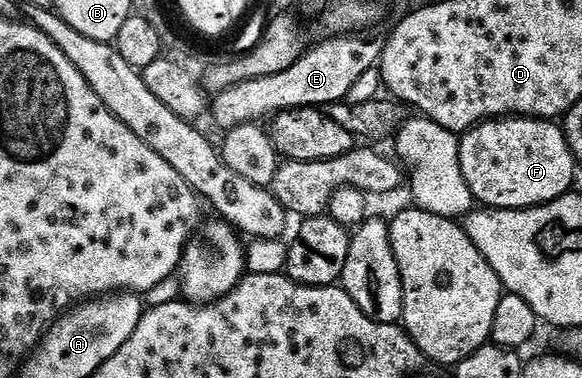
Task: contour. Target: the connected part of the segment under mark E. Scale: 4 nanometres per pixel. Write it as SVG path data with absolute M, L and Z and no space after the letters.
M328 38L324 44L307 47L301 58L292 62L288 70L280 74L268 74L264 78L256 78L248 82L240 82L228 90L217 93L212 100L212 112L214 108L214 120L222 127L222 130L239 128L242 124L253 124L261 121L261 116L265 118L273 117L279 112L286 112L290 108L317 108L331 104L341 104L346 99L348 90L352 90L352 85L368 74L379 63L382 56L383 45L374 40L362 40L366 38Z

